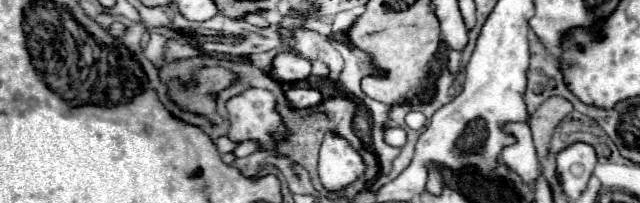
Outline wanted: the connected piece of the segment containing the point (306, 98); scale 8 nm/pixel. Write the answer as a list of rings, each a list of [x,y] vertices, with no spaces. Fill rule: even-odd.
[[[292,88],[286,92],[286,98],[296,108],[308,108],[312,104],[318,104],[324,96],[320,90],[314,88]]]

